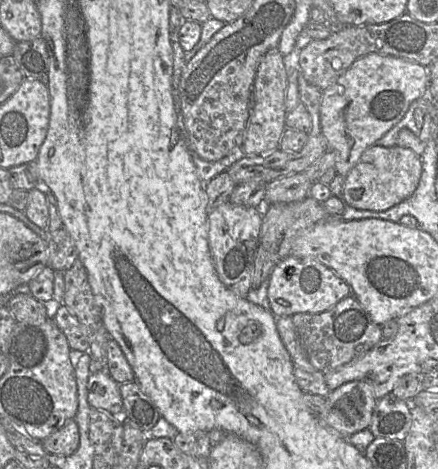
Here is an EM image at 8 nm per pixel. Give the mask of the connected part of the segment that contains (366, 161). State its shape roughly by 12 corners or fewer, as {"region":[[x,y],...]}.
{"region":[[374,144],[345,176],[341,199],[382,212],[419,184],[420,156]]}

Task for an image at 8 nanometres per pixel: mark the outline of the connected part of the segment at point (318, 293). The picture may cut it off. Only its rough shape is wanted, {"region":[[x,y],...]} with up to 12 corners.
{"region":[[289,255],[266,281],[275,317],[322,313],[352,295],[312,258]]}

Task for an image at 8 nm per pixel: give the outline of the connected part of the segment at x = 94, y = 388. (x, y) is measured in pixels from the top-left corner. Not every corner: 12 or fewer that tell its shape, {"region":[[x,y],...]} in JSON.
{"region":[[106,370],[90,374],[90,407],[126,422],[119,384]]}

